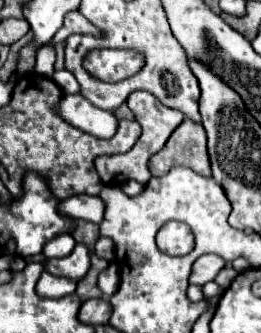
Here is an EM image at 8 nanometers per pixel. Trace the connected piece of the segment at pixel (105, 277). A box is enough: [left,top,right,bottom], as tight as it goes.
[97,262,119,298]

